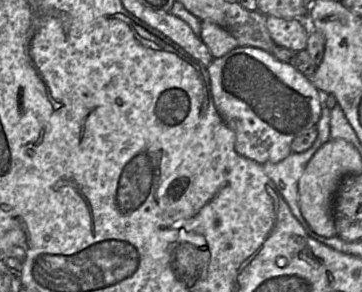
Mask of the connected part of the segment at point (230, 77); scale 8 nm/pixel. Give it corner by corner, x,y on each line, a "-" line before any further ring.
237,47
206,67
214,106
236,135
239,155
265,163
277,163
292,153
293,140
316,127
322,111
322,93
293,65
255,47

